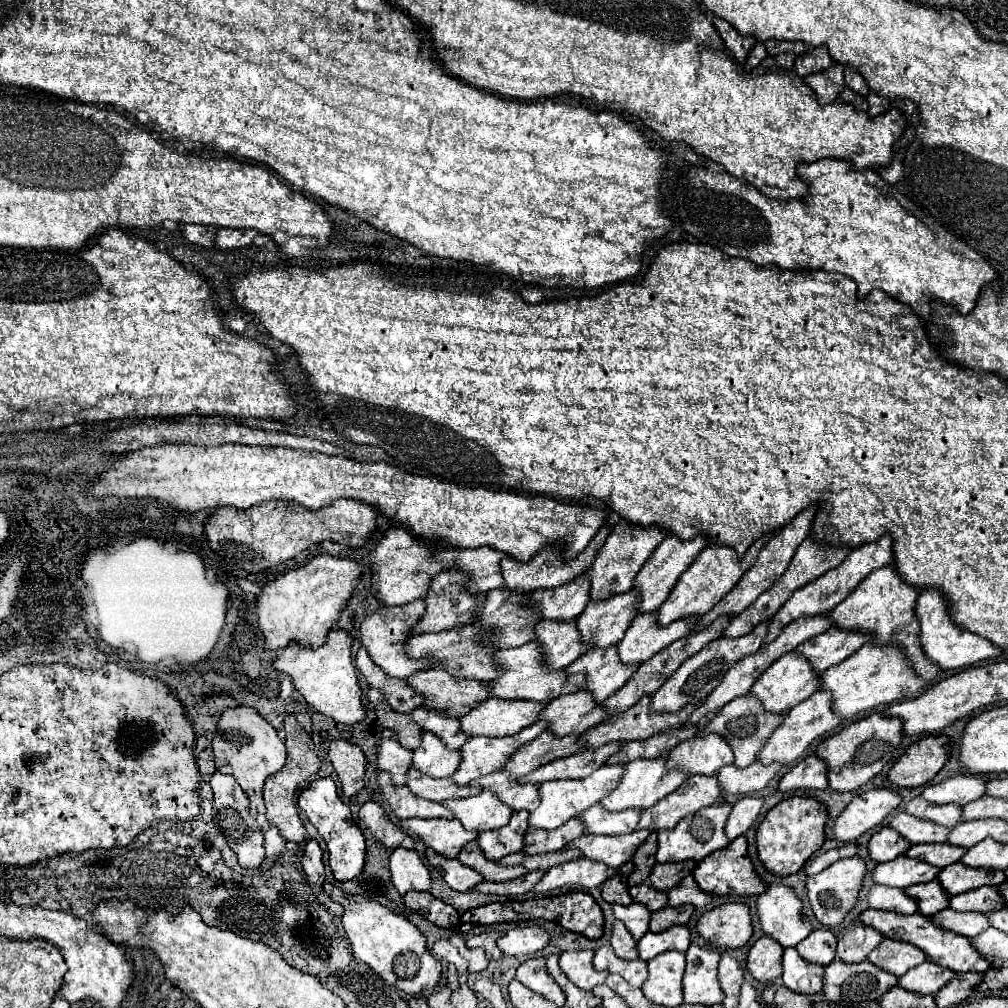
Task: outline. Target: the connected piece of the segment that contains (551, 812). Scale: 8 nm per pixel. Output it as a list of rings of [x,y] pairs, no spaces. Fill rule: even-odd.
[[[601,766],[599,770],[595,770],[591,776],[581,778],[581,780],[551,780],[539,786],[539,806],[529,814],[529,826],[531,828],[543,828],[543,830],[555,830],[559,826],[563,826],[567,820],[571,820],[573,816],[579,816],[583,810],[591,808],[593,804],[599,804],[601,798],[615,788],[617,780],[621,778],[621,768],[623,766]]]

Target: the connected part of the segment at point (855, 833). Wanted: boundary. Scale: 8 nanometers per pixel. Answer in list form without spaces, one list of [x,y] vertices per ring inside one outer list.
[[[867,790],[857,794],[833,824],[835,840],[855,842],[863,832],[881,824],[899,806],[901,798],[893,790]]]

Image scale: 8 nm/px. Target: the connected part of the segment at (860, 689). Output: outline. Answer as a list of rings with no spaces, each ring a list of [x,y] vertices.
[[[869,644],[851,654],[841,664],[825,670],[819,680],[821,680],[819,690],[831,692],[833,712],[839,718],[853,718],[859,712],[875,710],[891,702],[901,702],[913,696],[925,684],[921,678],[909,672],[909,664],[905,664],[905,656],[901,656],[897,648],[869,648]]]

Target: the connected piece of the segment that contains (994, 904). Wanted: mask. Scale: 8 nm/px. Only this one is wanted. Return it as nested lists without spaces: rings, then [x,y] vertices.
[[[979,888],[979,890],[969,890],[965,894],[957,894],[949,898],[949,908],[957,910],[957,912],[993,912],[998,908],[1004,908],[1003,900],[997,892],[997,888]]]

